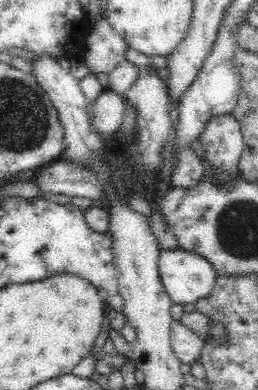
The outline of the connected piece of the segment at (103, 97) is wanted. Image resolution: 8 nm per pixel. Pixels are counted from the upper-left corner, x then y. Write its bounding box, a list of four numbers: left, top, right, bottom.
[91,88,125,137]

